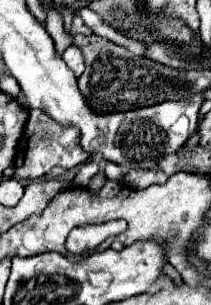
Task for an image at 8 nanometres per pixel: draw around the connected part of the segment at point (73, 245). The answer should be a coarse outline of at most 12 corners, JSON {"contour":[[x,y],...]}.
{"contour":[[125,220],[77,226],[69,232],[69,254],[95,250],[127,230]]}

